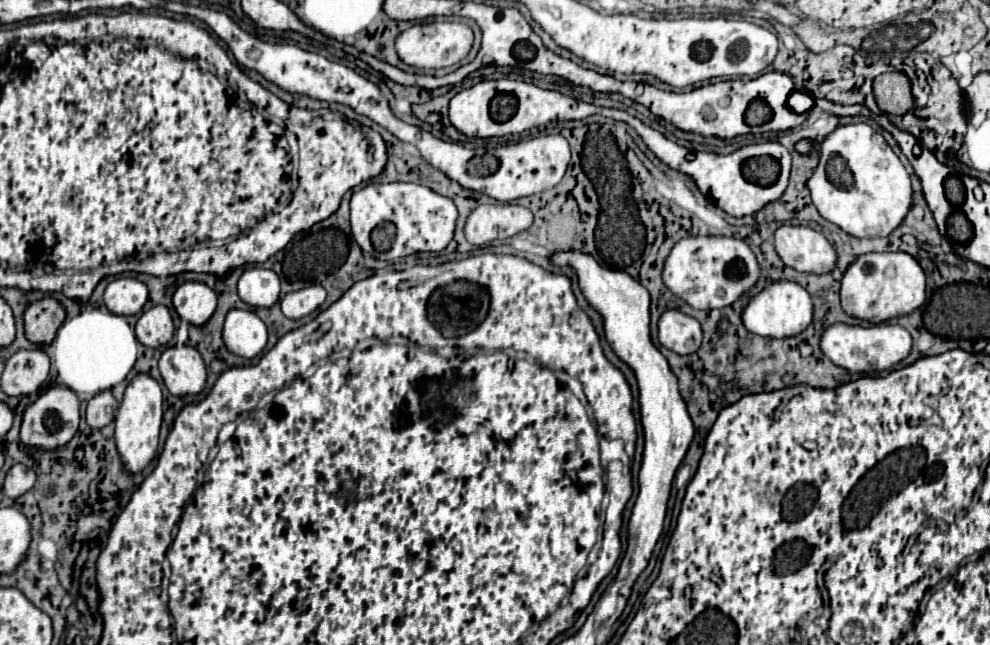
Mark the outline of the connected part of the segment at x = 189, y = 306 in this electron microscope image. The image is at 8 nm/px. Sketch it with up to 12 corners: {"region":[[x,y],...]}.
{"region":[[186,281],[172,303],[184,321],[204,325],[216,309],[206,283]]}

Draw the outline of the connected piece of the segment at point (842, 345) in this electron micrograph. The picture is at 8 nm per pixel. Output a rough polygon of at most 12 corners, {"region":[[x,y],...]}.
{"region":[[832,323],[824,355],[852,373],[902,361],[912,347],[904,327]]}

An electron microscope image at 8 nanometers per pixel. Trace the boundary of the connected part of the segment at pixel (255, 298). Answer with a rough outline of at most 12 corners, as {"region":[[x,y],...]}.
{"region":[[250,267],[238,279],[238,295],[252,307],[272,307],[280,277]]}

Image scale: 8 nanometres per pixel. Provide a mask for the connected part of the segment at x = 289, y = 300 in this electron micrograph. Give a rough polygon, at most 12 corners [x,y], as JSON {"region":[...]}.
{"region":[[324,287],[286,293],[280,301],[288,319],[306,317],[326,299]]}

